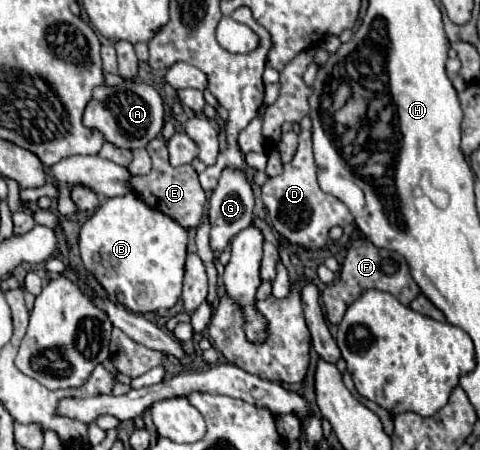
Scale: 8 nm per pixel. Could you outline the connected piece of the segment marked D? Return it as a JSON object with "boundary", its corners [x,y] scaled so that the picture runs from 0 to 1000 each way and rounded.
{"boundary":[[[633,260],[625,269],[625,296],[621,296],[621,336],[604,362],[592,367],[588,389],[563,393],[546,411],[546,442],[558,464],[563,496],[571,509],[592,522],[604,540],[629,544],[629,549],[654,549],[667,553],[683,536],[683,513],[696,500],[721,504],[733,496],[729,464],[700,442],[696,433],[675,429],[663,416],[658,402],[658,367],[650,349],[650,309],[646,309],[646,260]]]}

